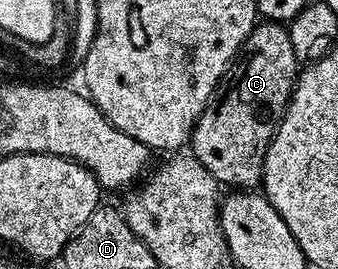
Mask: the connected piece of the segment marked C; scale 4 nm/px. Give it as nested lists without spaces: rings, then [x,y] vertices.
[[[263,20],[255,24],[216,95],[211,97],[204,107],[188,142],[189,152],[193,153],[196,159],[200,159],[200,163],[204,163],[208,171],[212,171],[219,186],[233,187],[238,191],[250,191],[261,186],[266,152],[286,113],[290,96],[294,93],[294,85],[298,82],[299,72],[300,63],[296,59],[296,51],[292,51],[289,28],[277,21]]]

